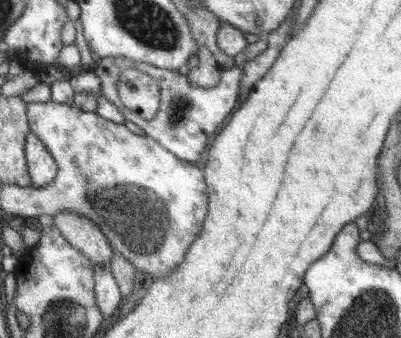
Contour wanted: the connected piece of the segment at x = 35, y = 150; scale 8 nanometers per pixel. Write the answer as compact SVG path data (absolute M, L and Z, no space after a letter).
M31 130L25 142L25 158L31 176L31 188L41 188L55 180L57 164L49 150L45 150L45 142L39 142L39 138Z

